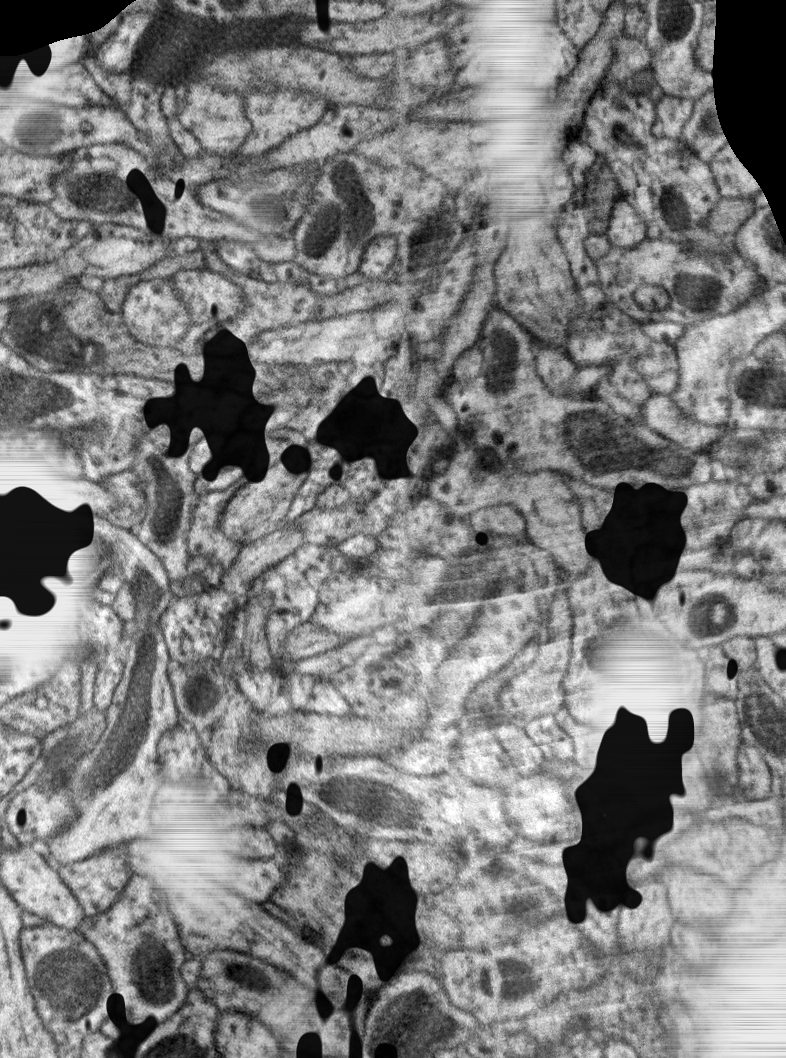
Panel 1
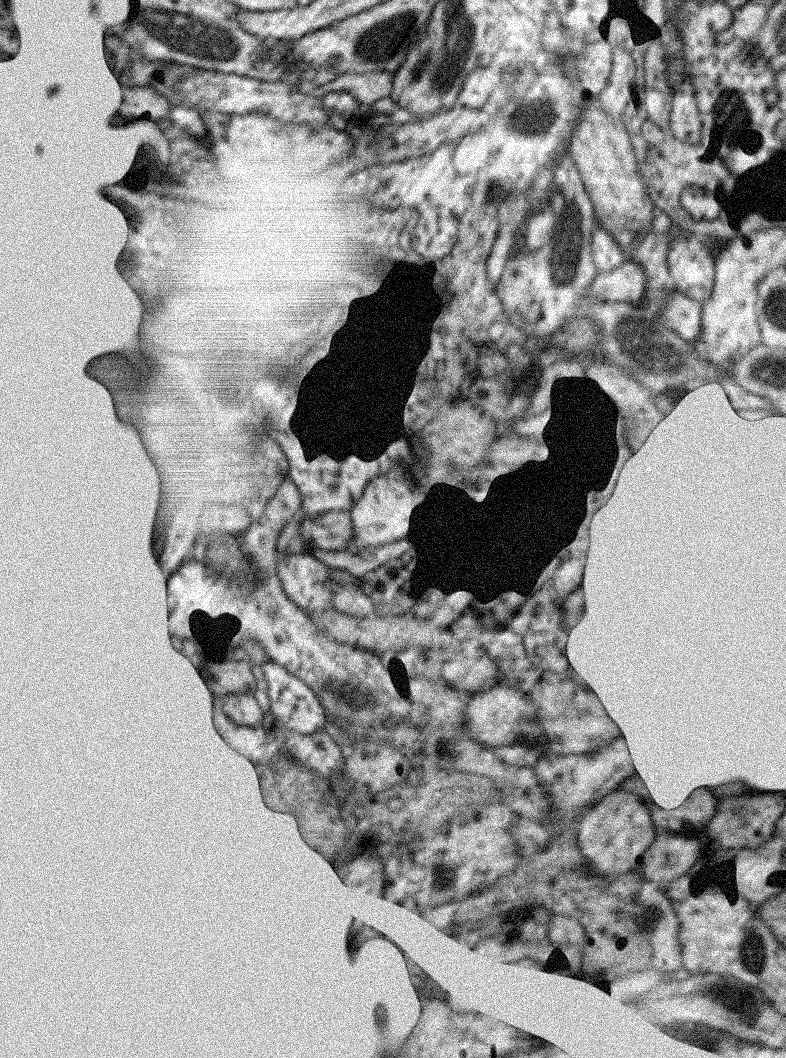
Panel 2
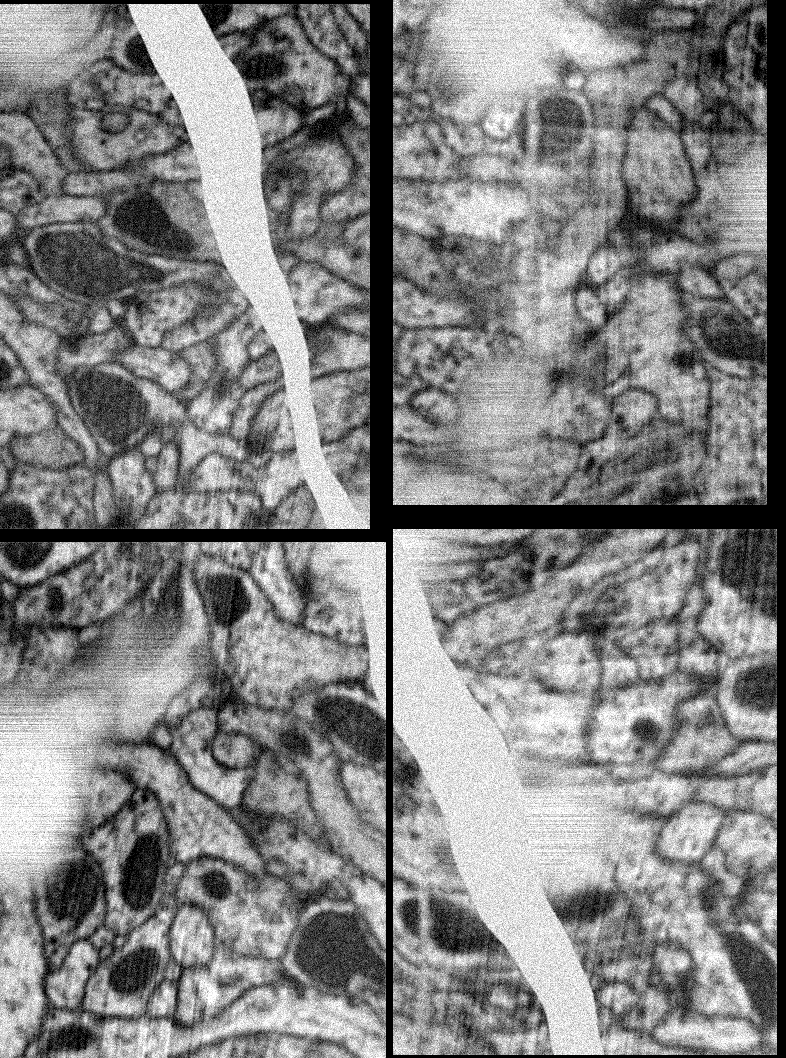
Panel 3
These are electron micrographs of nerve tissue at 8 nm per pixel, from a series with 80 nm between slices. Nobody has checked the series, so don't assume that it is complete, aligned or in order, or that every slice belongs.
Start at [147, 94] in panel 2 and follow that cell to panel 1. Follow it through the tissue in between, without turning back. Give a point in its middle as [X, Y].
[4, 285]

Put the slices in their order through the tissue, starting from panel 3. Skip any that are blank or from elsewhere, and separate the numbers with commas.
3, 1, 2

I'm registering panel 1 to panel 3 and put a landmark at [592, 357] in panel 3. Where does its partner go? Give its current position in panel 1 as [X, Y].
[454, 469]

